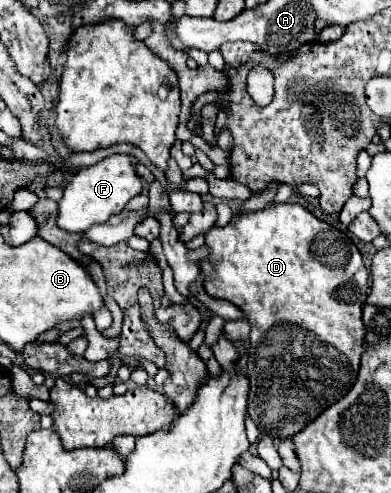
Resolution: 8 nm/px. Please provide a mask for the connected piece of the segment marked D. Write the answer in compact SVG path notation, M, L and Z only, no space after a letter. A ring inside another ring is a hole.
M269 203L261 211L239 209L237 213L233 213L233 219L229 225L225 225L225 227L215 225L205 233L205 245L209 247L209 255L205 259L201 259L201 273L205 275L205 281L203 281L205 291L211 297L229 299L231 303L241 307L251 325L251 347L249 347L249 365L247 365L249 367L249 381L251 381L249 405L247 405L249 415L253 417L253 421L257 423L261 433L267 433L273 437L273 431L277 431L277 427L285 427L285 431L293 431L293 435L295 435L297 431L301 431L301 427L305 427L305 423L315 419L325 407L329 407L331 403L341 399L349 391L349 387L353 387L353 383L357 379L359 357L363 353L363 343L365 343L361 309L363 309L367 293L369 293L369 281L367 281L369 273L363 265L361 253L343 231L331 227L327 221L317 219L311 211L307 211L299 203Z

